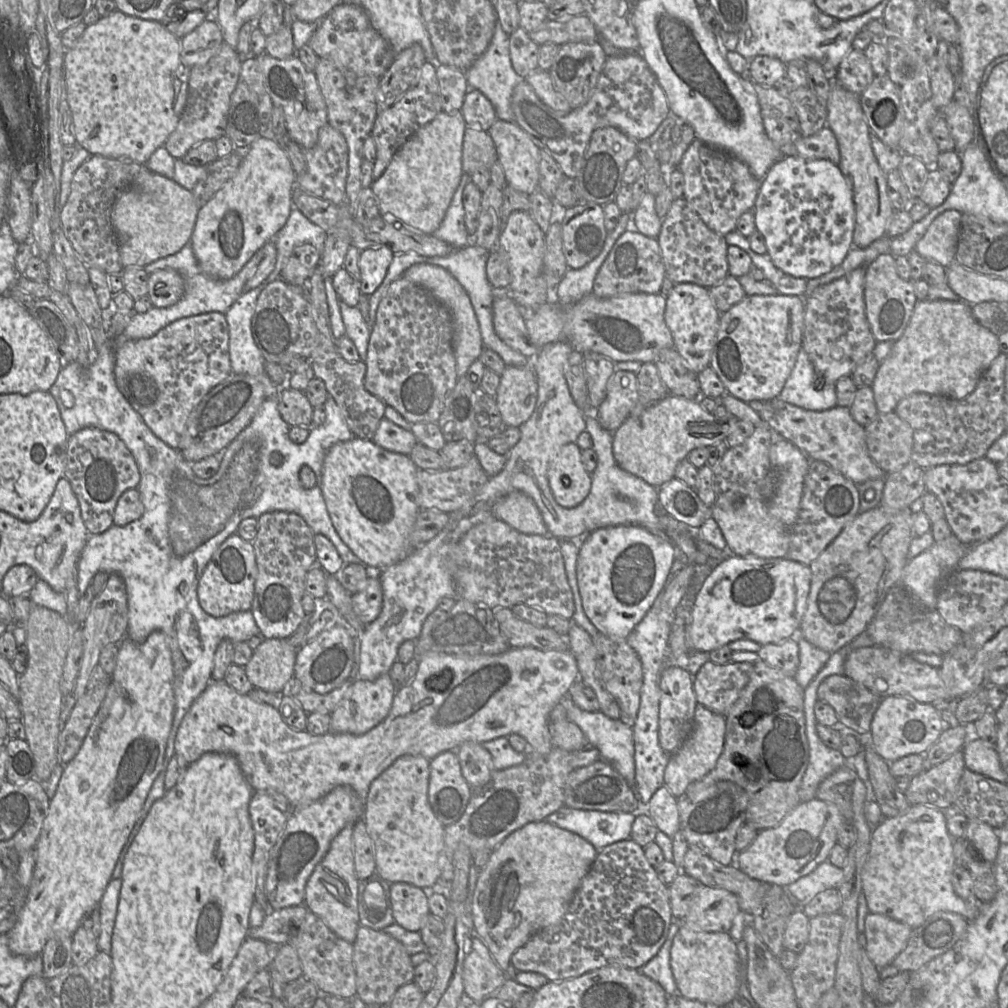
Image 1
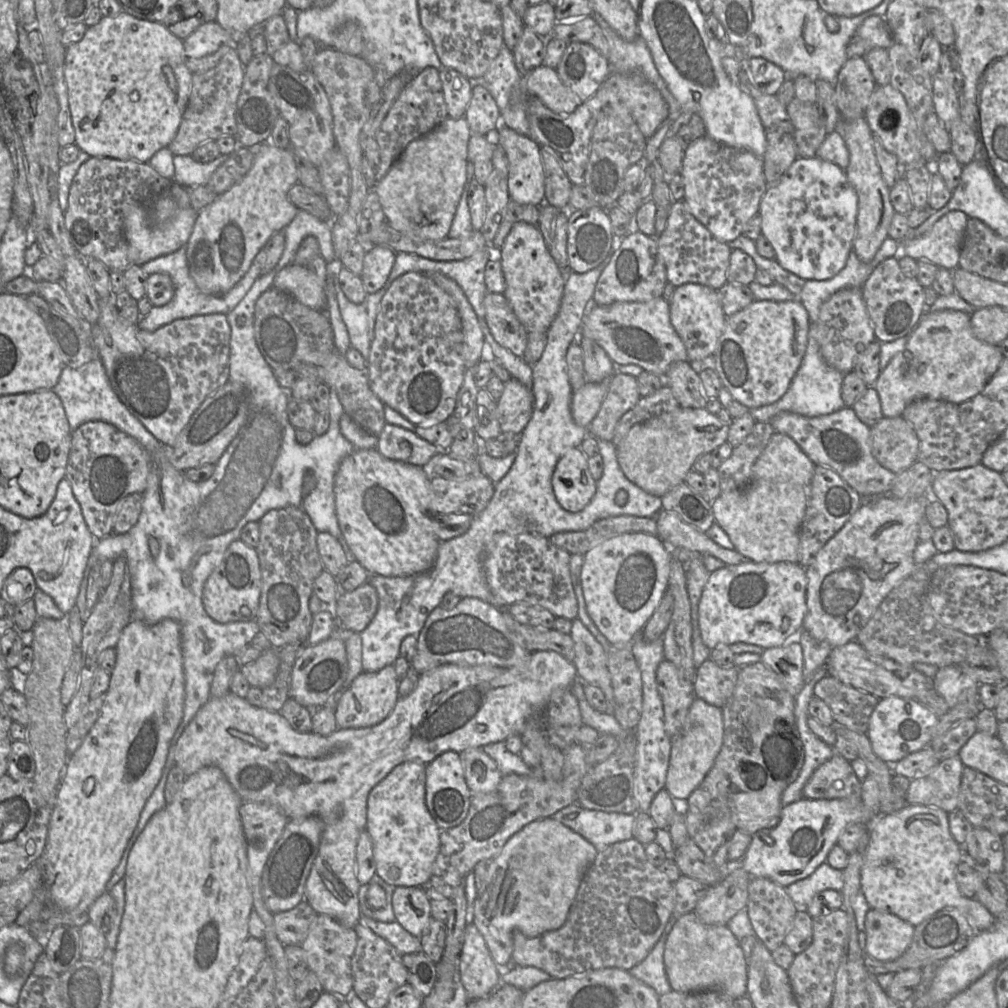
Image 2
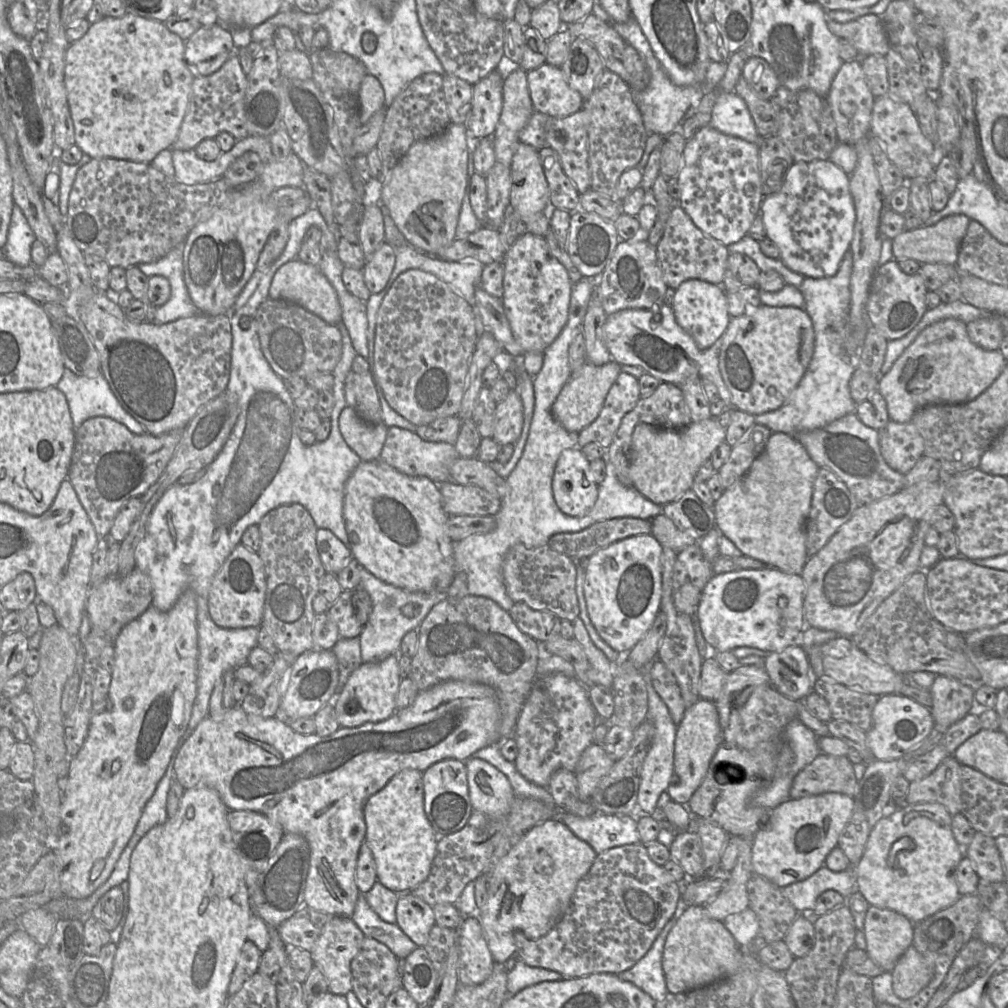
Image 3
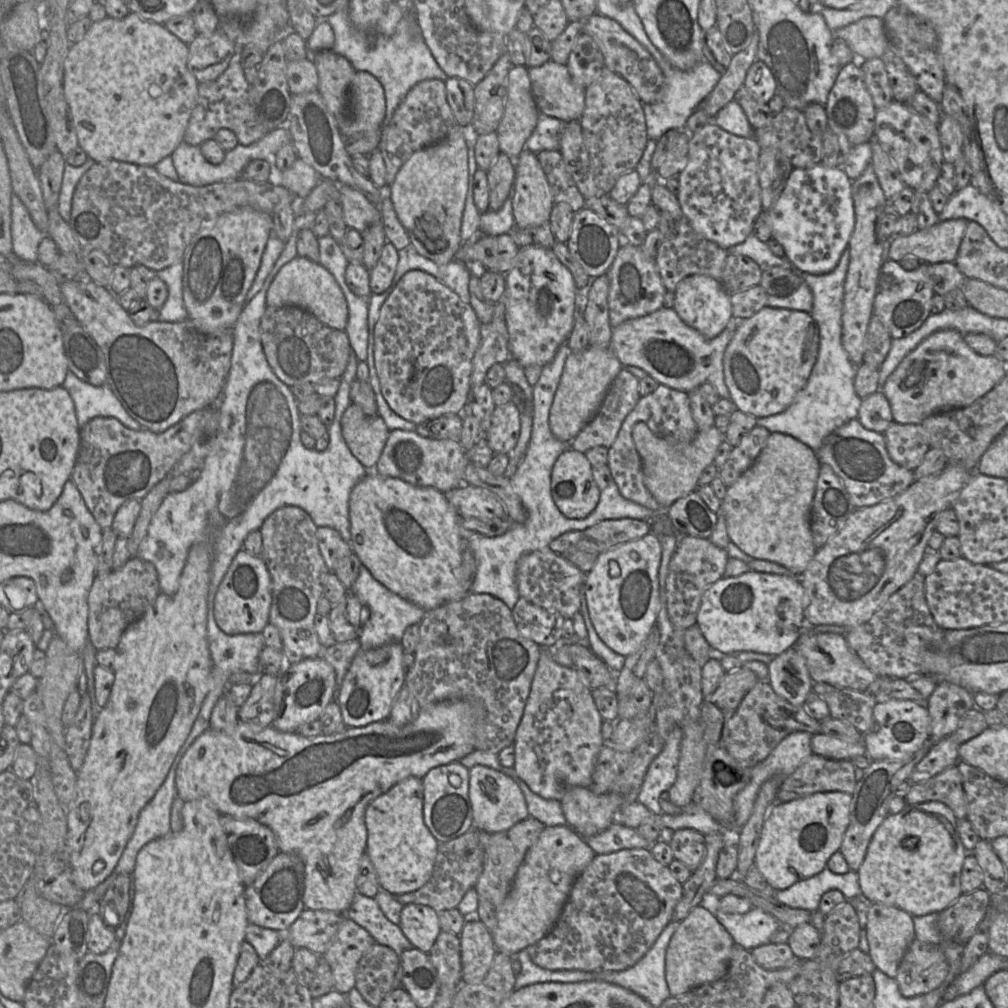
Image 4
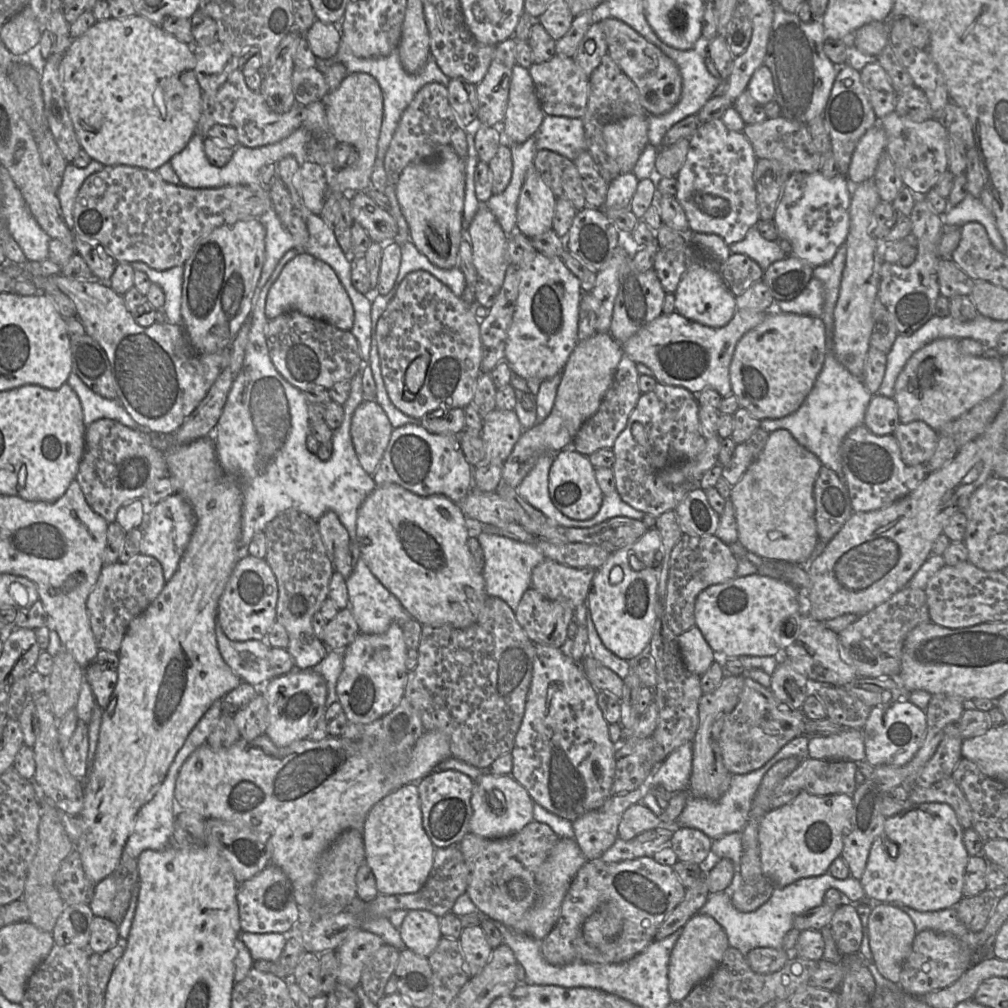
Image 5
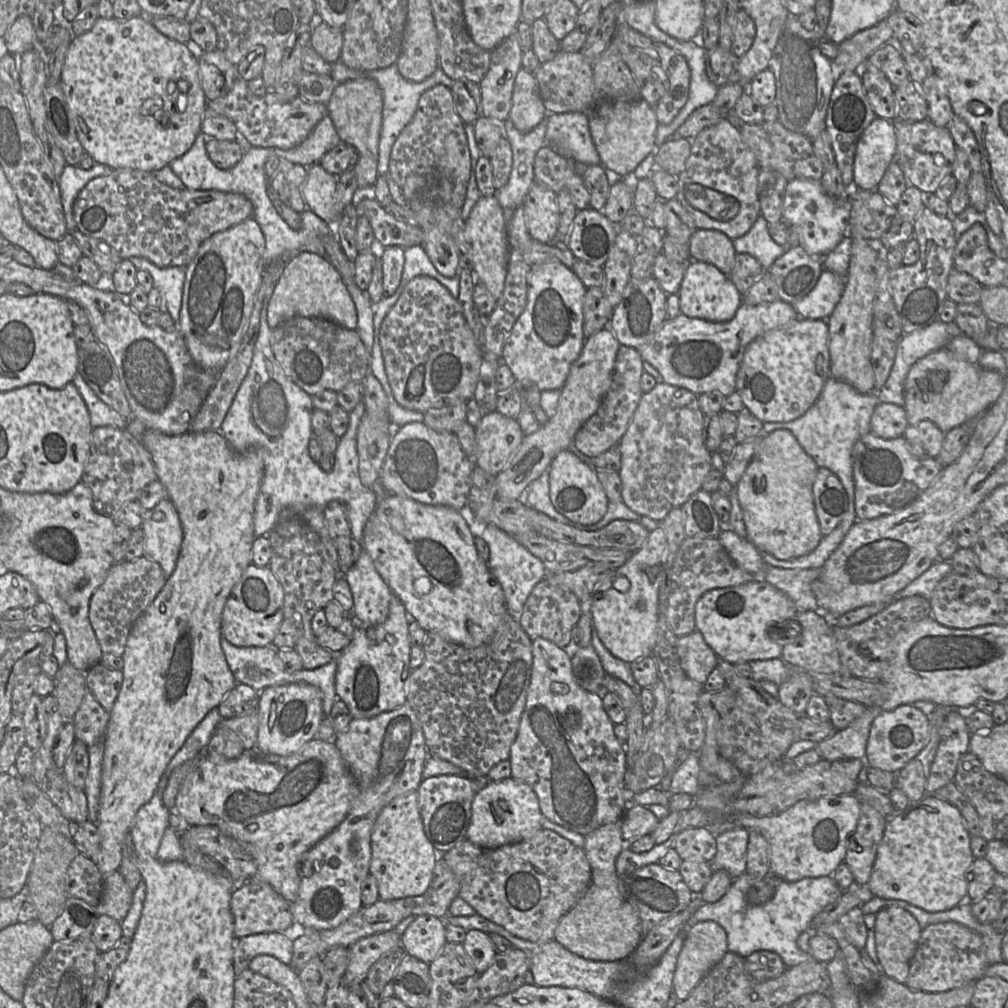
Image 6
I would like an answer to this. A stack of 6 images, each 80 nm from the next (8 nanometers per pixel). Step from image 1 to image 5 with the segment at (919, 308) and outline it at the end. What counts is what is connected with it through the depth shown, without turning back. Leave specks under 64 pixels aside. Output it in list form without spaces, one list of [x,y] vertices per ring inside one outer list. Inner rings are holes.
[[[936,339],[909,358],[894,385],[893,399],[902,424],[919,420],[937,431],[1002,387],[1003,358],[999,355],[968,355],[961,350],[959,340]]]

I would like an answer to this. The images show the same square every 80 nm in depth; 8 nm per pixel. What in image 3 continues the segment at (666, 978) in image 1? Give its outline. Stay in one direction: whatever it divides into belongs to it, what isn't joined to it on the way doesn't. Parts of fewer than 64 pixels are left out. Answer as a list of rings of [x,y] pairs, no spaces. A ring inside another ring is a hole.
[[[672,917],[662,928],[646,954],[629,969],[618,973],[622,980],[633,983],[655,1002],[663,999],[668,990],[662,969],[662,954],[668,933],[676,922]]]

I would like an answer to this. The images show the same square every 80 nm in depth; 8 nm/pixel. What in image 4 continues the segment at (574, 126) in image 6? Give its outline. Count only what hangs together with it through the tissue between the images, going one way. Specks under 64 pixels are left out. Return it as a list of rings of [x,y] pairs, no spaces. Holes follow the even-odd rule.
[[[540,113],[533,133],[525,143],[525,148],[537,154],[542,150],[560,149],[560,135],[567,122]]]

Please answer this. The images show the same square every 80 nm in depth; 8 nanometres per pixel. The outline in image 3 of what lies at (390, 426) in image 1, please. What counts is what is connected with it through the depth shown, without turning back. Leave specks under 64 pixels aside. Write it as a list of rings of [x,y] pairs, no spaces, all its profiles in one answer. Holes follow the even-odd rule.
[[[397,426],[388,427],[386,440],[380,453],[380,459],[397,471],[413,477],[424,476],[436,484],[452,481],[450,468],[459,457],[454,445],[446,442],[424,441],[416,432]]]

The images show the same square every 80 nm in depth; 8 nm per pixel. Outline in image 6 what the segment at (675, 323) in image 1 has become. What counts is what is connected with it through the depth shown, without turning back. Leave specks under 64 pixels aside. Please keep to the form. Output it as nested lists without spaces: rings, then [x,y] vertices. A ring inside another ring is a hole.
[[[692,260],[684,274],[678,292],[680,311],[690,318],[699,318],[711,322],[730,321],[742,303],[742,295],[729,276],[712,264]]]

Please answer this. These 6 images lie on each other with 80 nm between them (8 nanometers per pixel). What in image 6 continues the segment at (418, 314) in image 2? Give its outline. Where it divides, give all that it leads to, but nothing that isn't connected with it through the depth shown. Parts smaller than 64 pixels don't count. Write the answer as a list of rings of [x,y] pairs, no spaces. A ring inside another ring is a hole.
[[[419,275],[406,284],[399,299],[381,324],[379,341],[393,396],[403,408],[425,414],[429,409],[441,408],[451,401],[467,402],[474,397],[483,348],[468,327],[458,300],[436,279]],[[418,366],[423,366],[423,393],[420,396],[412,396],[407,391],[407,382],[411,372]]]

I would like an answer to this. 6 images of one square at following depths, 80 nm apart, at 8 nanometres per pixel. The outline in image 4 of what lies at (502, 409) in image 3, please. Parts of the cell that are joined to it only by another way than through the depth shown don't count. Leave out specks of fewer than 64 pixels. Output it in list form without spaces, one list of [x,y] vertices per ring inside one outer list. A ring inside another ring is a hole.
[[[509,401],[495,407],[484,437],[495,454],[509,454],[518,441],[520,428],[520,412],[515,403]]]

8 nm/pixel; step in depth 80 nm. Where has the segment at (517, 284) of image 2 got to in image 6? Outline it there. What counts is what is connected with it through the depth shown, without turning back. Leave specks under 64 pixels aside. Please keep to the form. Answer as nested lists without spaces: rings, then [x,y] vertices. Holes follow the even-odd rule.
[[[560,261],[531,266],[526,307],[516,320],[502,351],[502,362],[511,370],[520,388],[536,386],[542,392],[563,387],[570,367],[579,357],[586,340],[583,333],[583,301],[586,291],[587,288],[572,269]]]

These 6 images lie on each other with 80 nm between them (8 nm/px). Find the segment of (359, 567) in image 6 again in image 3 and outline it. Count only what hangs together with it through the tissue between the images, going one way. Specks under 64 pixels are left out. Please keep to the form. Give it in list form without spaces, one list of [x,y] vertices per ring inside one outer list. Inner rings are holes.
[[[366,569],[362,570],[360,587],[369,594],[372,601],[371,614],[360,634],[362,663],[374,662],[399,653],[405,634],[418,630],[433,606],[444,600],[446,594],[444,592],[407,591],[377,579]]]

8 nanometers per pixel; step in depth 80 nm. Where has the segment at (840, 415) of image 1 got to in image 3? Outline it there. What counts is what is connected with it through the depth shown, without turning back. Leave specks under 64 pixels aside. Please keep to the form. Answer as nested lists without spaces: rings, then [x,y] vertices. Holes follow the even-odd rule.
[[[854,412],[793,437],[804,446],[819,467],[831,470],[846,484],[859,504],[893,495],[905,487],[904,475],[888,466],[881,455],[878,430],[864,425]]]

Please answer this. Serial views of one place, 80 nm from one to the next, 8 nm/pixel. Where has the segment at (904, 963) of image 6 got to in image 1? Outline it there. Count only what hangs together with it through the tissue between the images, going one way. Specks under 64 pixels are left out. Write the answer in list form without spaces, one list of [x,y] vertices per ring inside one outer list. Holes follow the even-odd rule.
[[[869,912],[865,917],[865,951],[879,971],[891,965],[905,948],[912,928],[887,916]]]

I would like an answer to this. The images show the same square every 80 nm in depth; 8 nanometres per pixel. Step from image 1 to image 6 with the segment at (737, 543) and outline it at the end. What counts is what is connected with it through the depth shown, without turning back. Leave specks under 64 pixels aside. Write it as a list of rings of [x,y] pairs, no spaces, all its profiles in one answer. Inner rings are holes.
[[[778,429],[764,435],[758,450],[736,484],[747,540],[758,551],[791,560],[815,550],[822,534],[815,512],[813,484],[819,467],[794,435]]]

